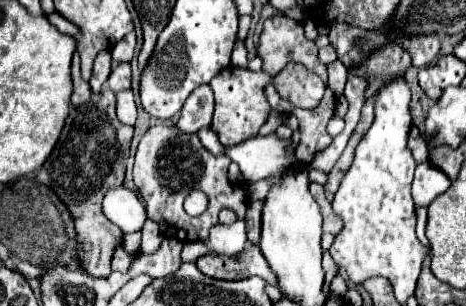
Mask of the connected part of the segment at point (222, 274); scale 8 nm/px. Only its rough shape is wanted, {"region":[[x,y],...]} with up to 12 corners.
{"region":[[259,246],[235,258],[203,256],[197,268],[217,280],[261,276],[277,286]]}

